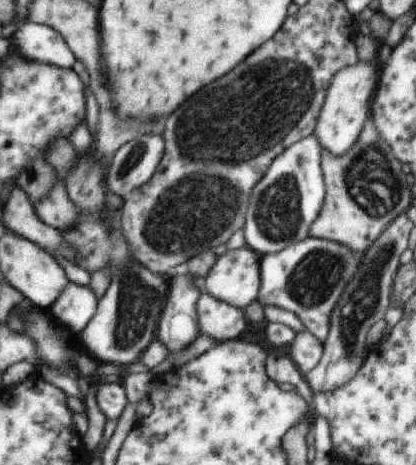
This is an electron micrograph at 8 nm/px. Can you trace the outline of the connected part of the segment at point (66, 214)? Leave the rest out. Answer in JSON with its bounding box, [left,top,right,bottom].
[36,177,79,231]

